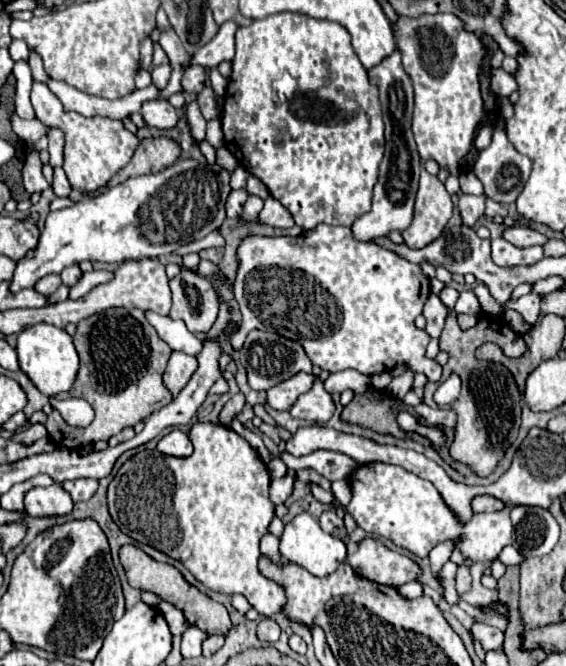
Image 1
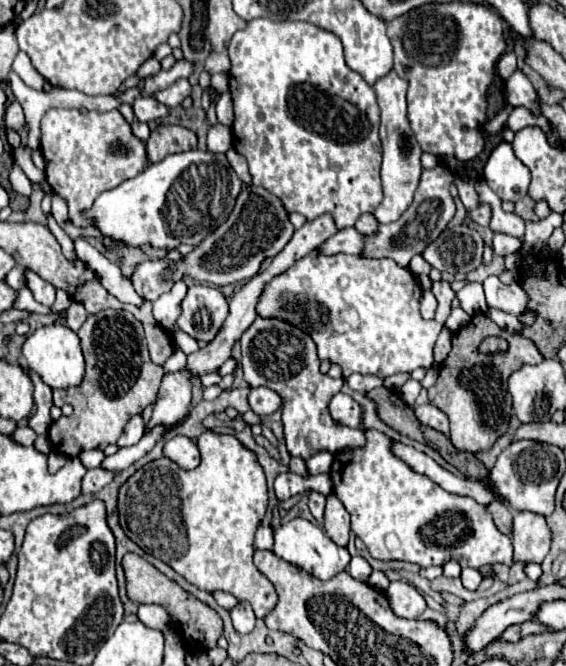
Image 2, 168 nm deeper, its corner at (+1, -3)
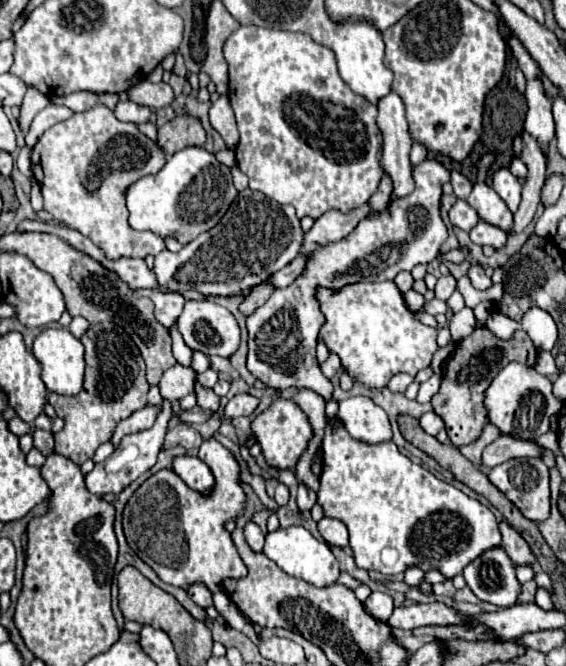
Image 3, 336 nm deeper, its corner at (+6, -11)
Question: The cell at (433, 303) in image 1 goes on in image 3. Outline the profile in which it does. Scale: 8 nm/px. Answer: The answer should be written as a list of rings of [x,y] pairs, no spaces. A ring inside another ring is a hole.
[[[448,275],[448,277],[440,277],[438,283],[436,283],[436,287],[434,287],[436,299],[440,299],[440,301],[448,301],[448,297],[454,293],[454,289],[456,289],[456,279],[454,279],[452,275]]]

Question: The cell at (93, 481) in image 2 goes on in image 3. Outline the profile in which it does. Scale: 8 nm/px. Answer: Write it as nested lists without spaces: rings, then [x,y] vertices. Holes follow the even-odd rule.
[[[162,401],[162,411],[158,413],[154,425],[148,429],[148,431],[140,431],[140,433],[134,433],[130,437],[124,437],[120,447],[116,447],[116,451],[112,453],[112,457],[108,457],[104,463],[96,465],[88,475],[86,475],[86,489],[94,495],[106,495],[106,493],[120,493],[124,487],[128,487],[134,479],[138,479],[144,471],[148,471],[154,463],[156,463],[156,457],[164,445],[164,437],[166,437],[166,431],[168,431],[168,423],[170,419],[174,417],[174,411],[172,411],[172,403],[170,401]]]

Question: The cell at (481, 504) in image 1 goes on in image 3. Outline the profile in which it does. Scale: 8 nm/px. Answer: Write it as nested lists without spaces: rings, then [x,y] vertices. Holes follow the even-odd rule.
[[[502,521],[498,525],[498,529],[500,529],[500,535],[502,535],[502,547],[516,565],[530,565],[530,563],[536,561],[528,543],[520,537],[518,531],[514,531],[506,521]]]

